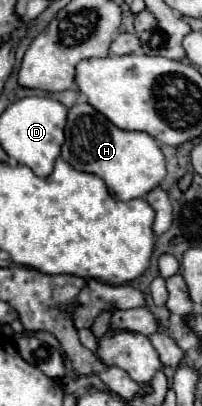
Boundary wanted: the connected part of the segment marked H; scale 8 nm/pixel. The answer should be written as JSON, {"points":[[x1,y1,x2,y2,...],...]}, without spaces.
{"points":[[76,103,68,111,66,141,62,145,62,159,74,169,98,175,106,181,110,193,120,201,144,197,166,177,164,155,154,137,142,131,122,131,98,113,90,103]]}

